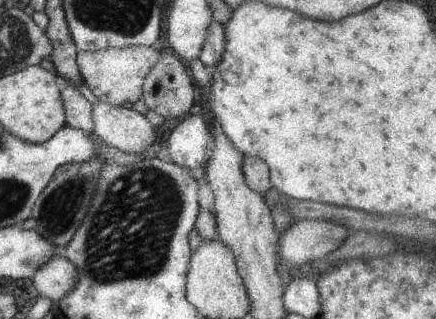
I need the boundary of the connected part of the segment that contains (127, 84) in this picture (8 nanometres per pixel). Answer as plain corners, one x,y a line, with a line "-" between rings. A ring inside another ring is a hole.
125,46
77,51
75,63
82,84
96,97
96,100
112,106
129,106
141,99
144,77
159,59
159,52
151,46

